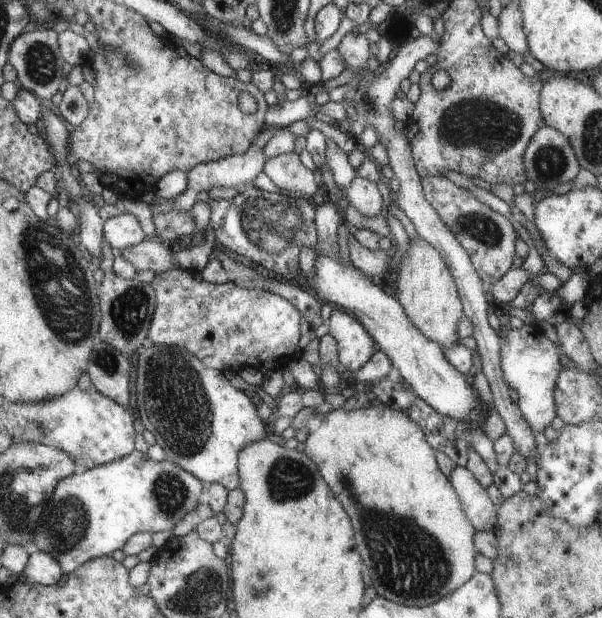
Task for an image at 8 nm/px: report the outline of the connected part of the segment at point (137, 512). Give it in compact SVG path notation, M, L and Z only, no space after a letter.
M134 450L122 459L85 469L58 481L49 505L46 505L42 513L41 521L38 521L33 549L52 555L68 575L93 559L112 556L114 551L124 548L126 541L136 533L154 534L174 529L178 521L196 509L196 505L200 503L202 487L204 483L181 466L174 465L167 459L157 462L147 454Z

